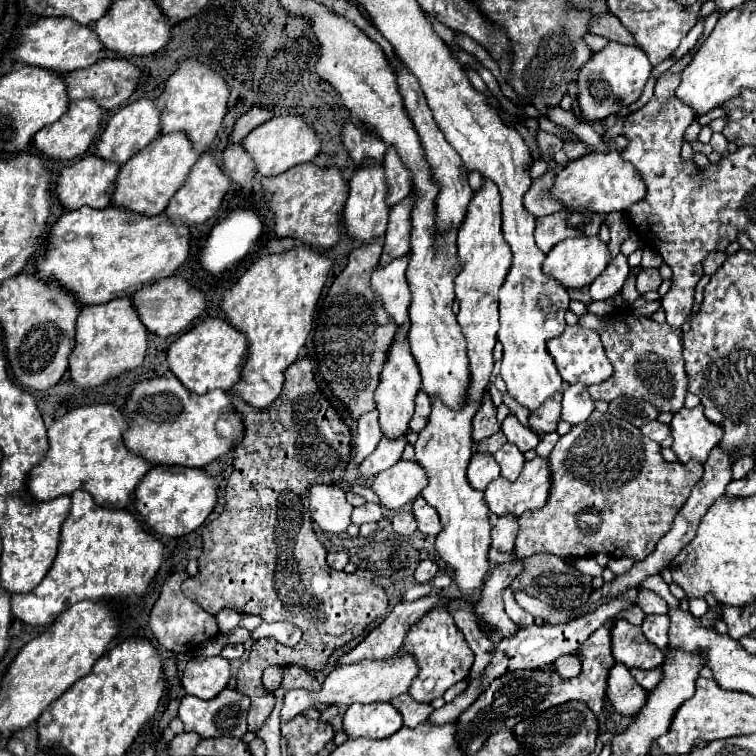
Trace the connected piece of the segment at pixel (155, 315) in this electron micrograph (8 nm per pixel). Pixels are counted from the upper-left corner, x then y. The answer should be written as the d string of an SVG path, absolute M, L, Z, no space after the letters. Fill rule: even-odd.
M178 276L162 278L154 284L148 284L148 286L140 288L130 300L132 300L134 310L138 312L140 322L146 326L146 330L160 338L182 334L192 324L192 320L196 320L206 310L204 292L186 284L186 280L182 280Z

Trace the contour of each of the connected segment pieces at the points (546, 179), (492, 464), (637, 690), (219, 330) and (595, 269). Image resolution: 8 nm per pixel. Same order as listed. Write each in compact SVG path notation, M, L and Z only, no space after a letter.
M548 172L546 176L542 176L540 180L536 180L532 184L532 188L526 192L524 196L524 208L534 214L536 218L540 216L548 216L548 214L554 214L558 210L562 210L564 206L550 198L550 186L552 186L552 180L554 180L554 172Z
M474 454L468 464L468 482L476 490L486 490L486 486L500 476L500 466L492 454Z
M614 664L608 676L608 700L622 716L634 716L646 704L646 690L638 686L624 664Z
M204 320L186 334L182 334L176 342L172 342L168 350L168 366L172 374L190 390L196 394L206 394L214 388L220 388L224 392L230 392L232 386L240 382L240 372L246 364L248 346L246 346L244 334L240 334L236 328L232 328L226 320Z
M580 236L558 242L546 254L542 268L564 288L582 288L590 286L604 272L608 262L608 246L598 236Z

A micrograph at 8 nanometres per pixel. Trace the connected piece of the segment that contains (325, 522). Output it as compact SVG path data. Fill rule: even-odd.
M314 484L310 488L310 516L324 532L344 532L350 526L352 506L346 500L346 492L332 484Z

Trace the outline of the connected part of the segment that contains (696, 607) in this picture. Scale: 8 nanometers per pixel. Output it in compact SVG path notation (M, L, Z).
M704 598L689 599L689 612L695 617L702 617L708 610L707 602Z

